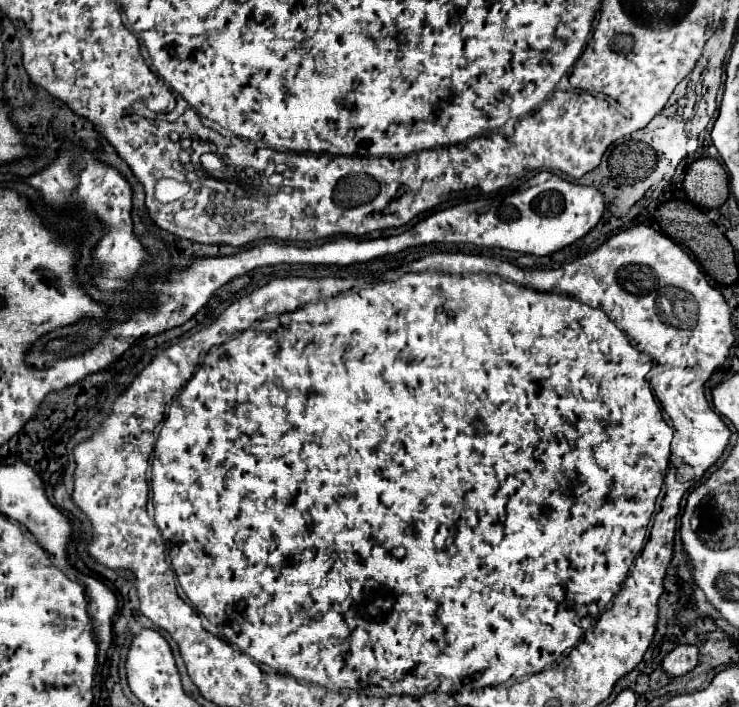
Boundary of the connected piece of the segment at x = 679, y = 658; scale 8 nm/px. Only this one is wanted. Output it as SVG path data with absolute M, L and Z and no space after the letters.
M679 645L663 659L663 671L667 675L685 675L699 663L699 649L695 645Z

